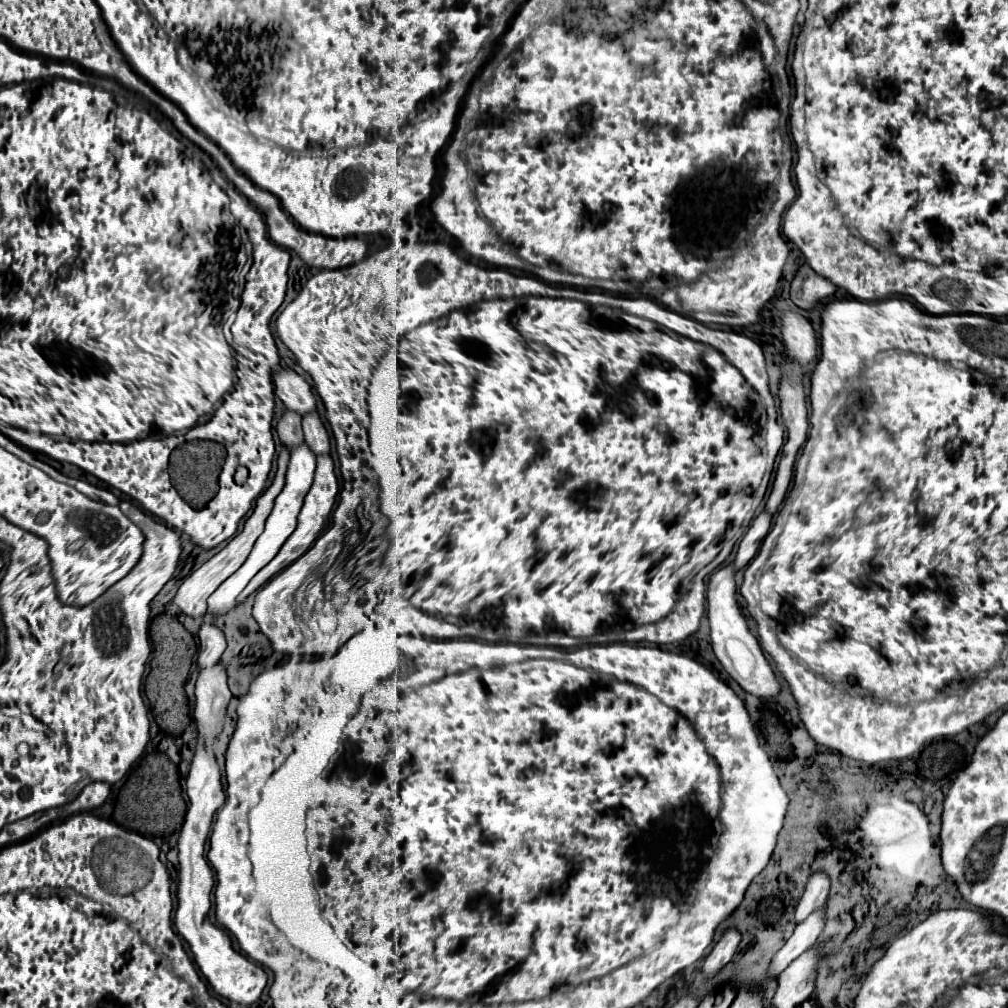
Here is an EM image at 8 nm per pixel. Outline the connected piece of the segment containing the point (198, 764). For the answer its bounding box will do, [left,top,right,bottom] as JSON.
[173,747,267,1005]

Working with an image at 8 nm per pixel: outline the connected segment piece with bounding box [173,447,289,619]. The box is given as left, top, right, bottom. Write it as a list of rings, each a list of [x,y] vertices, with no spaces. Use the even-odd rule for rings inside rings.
[[[283,447],[281,453],[279,453],[279,459],[277,459],[277,473],[275,473],[275,477],[273,477],[273,483],[271,483],[271,487],[257,499],[251,517],[249,517],[249,519],[245,521],[245,525],[243,525],[243,531],[237,533],[233,539],[229,539],[227,545],[225,545],[225,549],[221,549],[217,555],[213,555],[207,563],[203,563],[197,571],[193,571],[193,573],[181,583],[181,587],[177,589],[177,595],[175,595],[173,603],[175,603],[185,615],[189,615],[189,617],[193,617],[193,619],[203,619],[203,617],[205,617],[205,611],[207,611],[207,603],[205,603],[207,597],[215,591],[215,587],[219,587],[219,583],[223,583],[223,579],[227,579],[231,573],[235,573],[235,571],[243,565],[243,559],[247,559],[247,555],[251,553],[251,547],[253,547],[255,539],[263,533],[263,527],[265,527],[265,521],[267,521],[267,517],[269,517],[269,513],[271,513],[271,509],[273,509],[275,497],[281,493],[281,489],[283,489],[283,485],[285,485],[287,463],[289,463],[289,451]]]

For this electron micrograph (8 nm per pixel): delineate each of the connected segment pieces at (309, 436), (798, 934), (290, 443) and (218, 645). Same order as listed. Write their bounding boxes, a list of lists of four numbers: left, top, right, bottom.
[[303,413,331,455],[769,911,825,977],[277,411,303,449],[197,623,225,669]]

